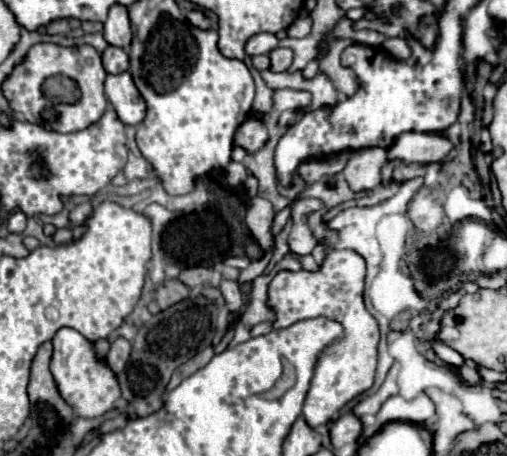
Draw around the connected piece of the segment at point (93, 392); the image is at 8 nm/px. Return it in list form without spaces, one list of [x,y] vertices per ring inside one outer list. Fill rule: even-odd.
[[[62,328],[54,336],[52,344],[54,344],[54,354],[52,354],[50,370],[62,398],[74,408],[74,412],[82,418],[94,418],[112,410],[114,402],[120,398],[120,386],[116,374],[108,368],[108,364],[96,358],[92,342],[88,342],[82,334],[78,334],[72,328]]]

